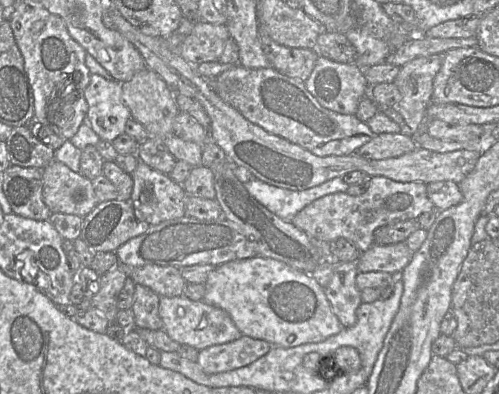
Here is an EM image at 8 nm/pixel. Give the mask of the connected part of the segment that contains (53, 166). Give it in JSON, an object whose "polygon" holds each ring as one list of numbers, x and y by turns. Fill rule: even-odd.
{"polygon":[[53,160,43,170,43,201,51,213,84,218,99,203,92,182,68,166]]}

